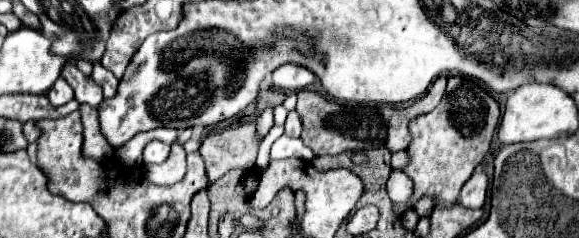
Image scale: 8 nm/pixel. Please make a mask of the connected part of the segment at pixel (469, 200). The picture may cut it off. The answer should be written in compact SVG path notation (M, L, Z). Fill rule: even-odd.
M477 168L475 174L463 186L463 190L459 194L459 202L465 208L483 208L485 198L487 198L487 186L489 186L487 174L481 168Z

